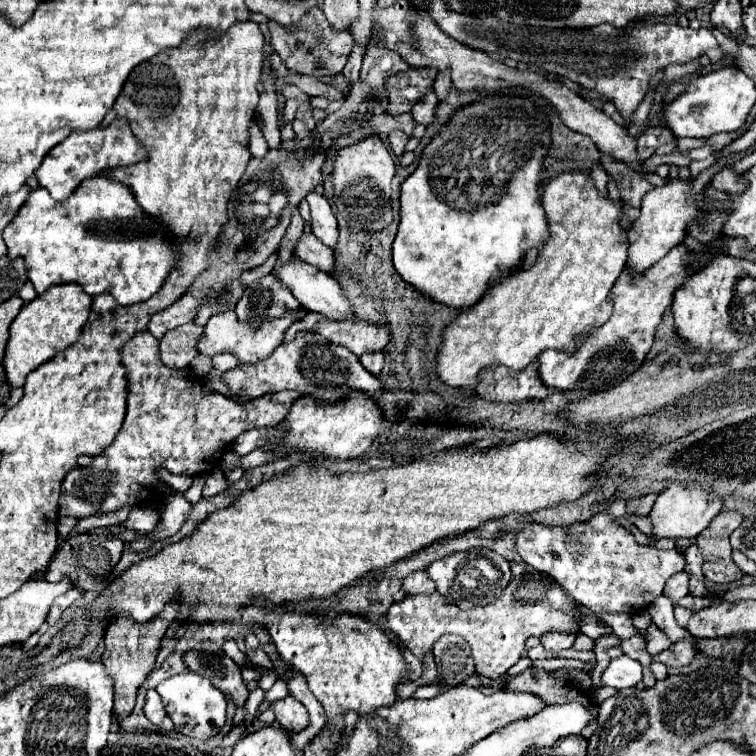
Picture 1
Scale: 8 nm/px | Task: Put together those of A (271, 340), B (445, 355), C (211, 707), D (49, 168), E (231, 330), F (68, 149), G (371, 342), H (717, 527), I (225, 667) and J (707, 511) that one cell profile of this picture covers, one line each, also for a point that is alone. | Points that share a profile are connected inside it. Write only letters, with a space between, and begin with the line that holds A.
A E
B
C
D F
G
H
I
J

